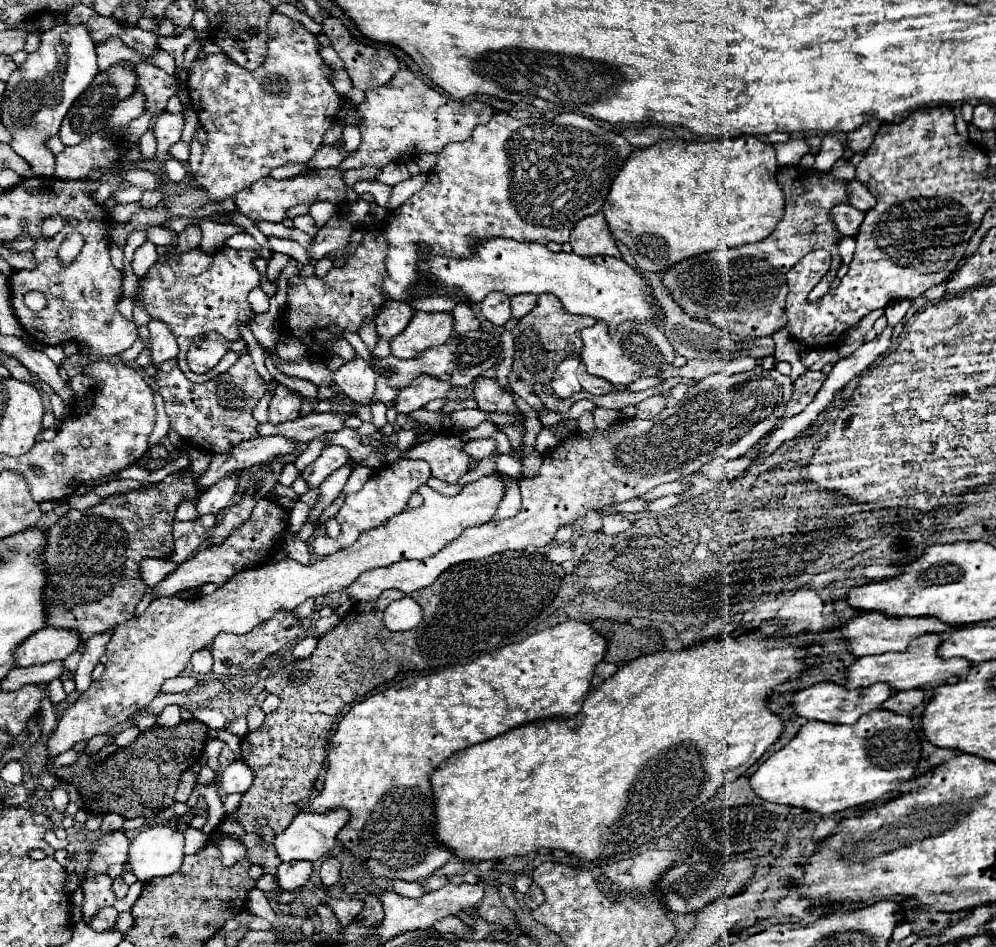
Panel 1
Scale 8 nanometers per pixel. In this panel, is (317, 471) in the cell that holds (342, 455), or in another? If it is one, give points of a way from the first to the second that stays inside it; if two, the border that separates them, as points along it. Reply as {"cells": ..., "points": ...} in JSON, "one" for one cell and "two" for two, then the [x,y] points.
{"cells":"one","points":[[326,456]]}

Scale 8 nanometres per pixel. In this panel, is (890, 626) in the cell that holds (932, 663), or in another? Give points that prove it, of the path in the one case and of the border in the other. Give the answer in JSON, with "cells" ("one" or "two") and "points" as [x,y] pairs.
{"cells":"two","points":[[858,658],[880,655],[881,653],[906,651],[913,642],[913,639],[917,639],[917,637],[925,633],[938,633],[944,639]]}

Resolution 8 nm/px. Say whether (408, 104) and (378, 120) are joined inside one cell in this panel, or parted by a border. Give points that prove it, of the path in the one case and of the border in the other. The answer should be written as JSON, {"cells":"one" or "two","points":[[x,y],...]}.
{"cells":"one","points":[[388,104]]}

